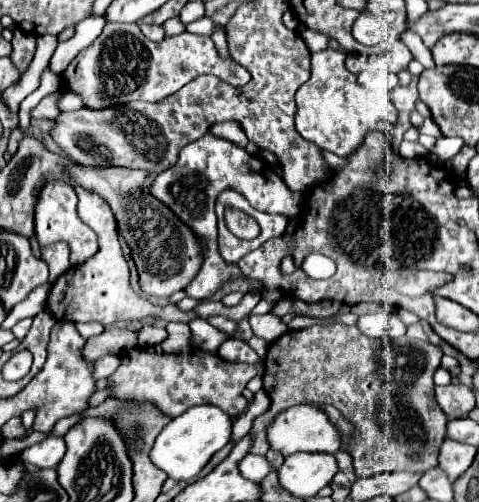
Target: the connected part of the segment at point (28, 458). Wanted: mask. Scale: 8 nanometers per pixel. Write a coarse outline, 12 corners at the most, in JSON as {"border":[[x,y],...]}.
{"border":[[62,436],[46,440],[22,452],[24,462],[38,468],[56,468],[66,454]]}

